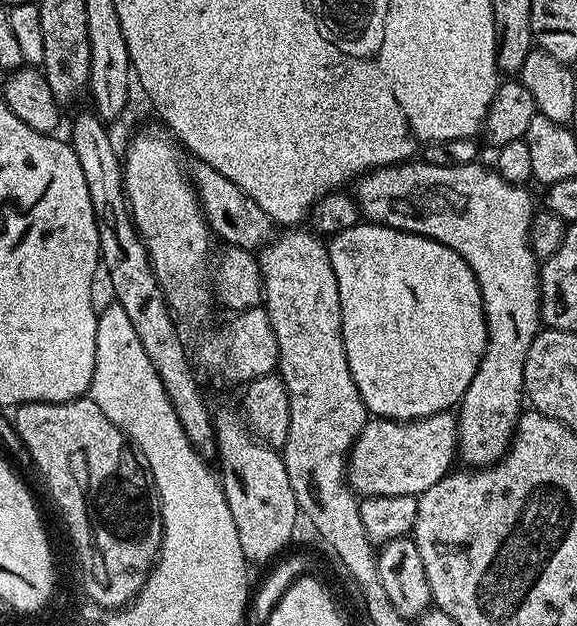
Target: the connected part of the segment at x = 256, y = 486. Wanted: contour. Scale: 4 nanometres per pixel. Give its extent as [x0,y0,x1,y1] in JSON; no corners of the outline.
[213,409,301,562]

